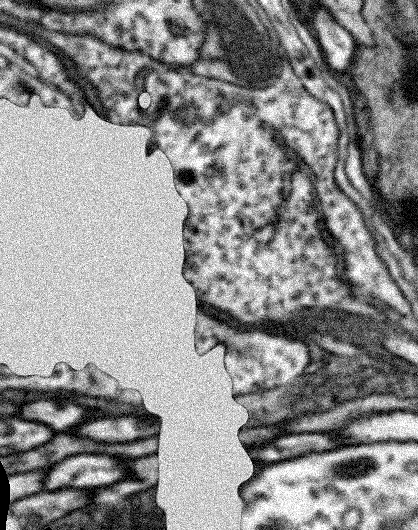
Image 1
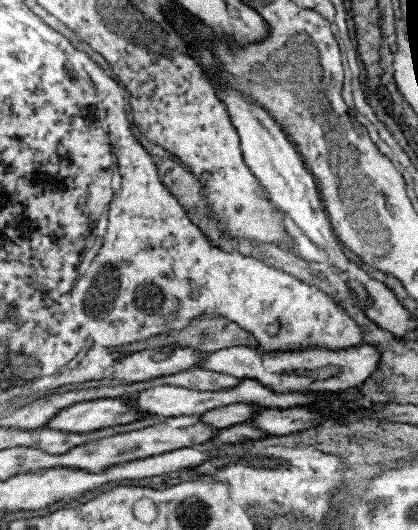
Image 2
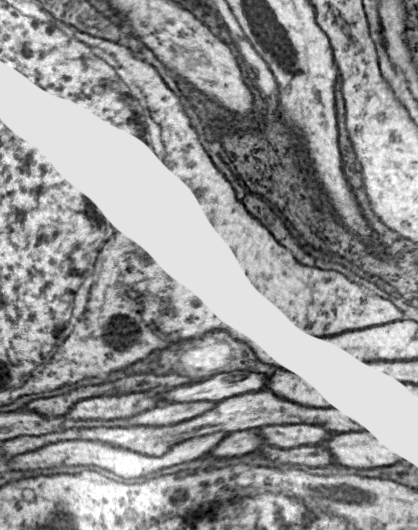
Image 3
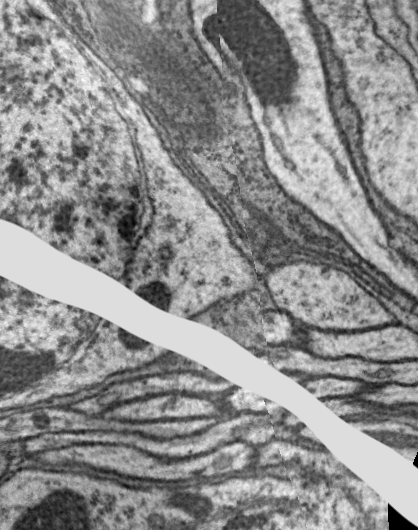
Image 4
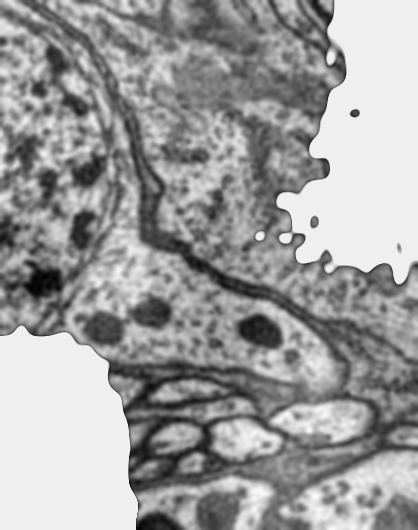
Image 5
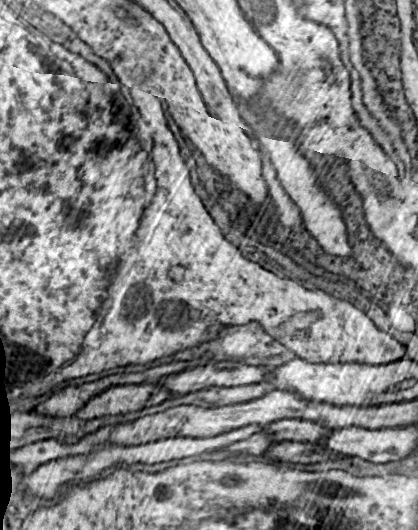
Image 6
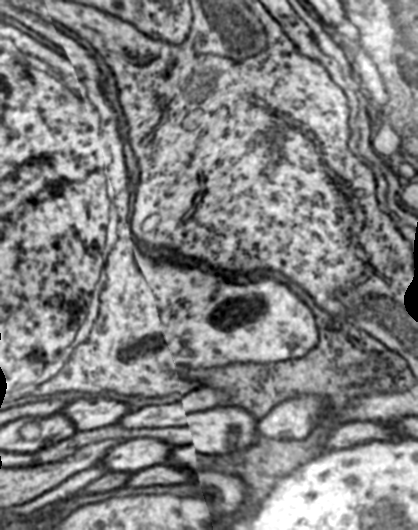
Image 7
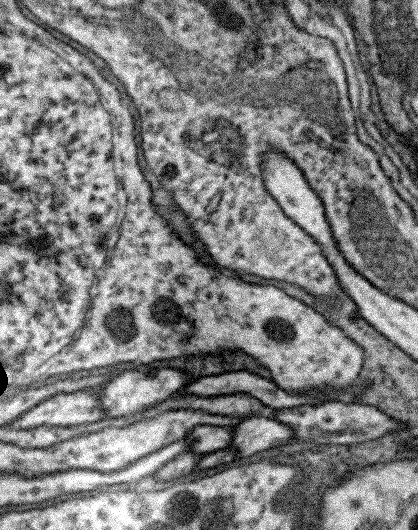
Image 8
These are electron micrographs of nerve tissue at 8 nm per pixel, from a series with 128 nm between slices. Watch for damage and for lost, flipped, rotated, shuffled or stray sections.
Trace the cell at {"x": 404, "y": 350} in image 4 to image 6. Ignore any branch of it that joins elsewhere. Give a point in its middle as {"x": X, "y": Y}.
{"x": 353, "y": 385}

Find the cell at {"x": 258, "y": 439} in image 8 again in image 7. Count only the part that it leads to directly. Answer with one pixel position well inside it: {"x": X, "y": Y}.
{"x": 218, "y": 430}

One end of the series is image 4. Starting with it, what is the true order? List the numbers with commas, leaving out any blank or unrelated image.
4, 3, 6, 2, 8, 5, 7, 1

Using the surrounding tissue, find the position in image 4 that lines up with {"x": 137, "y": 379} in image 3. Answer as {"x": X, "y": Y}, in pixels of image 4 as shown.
{"x": 161, "y": 385}

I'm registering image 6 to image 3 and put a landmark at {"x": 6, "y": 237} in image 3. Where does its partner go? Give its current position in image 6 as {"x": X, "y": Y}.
{"x": 48, "y": 223}

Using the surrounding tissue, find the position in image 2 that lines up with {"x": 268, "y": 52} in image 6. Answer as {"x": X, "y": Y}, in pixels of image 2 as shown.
{"x": 274, "y": 28}

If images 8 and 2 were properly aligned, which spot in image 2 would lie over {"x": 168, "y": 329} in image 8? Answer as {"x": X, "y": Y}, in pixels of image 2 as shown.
{"x": 154, "y": 320}

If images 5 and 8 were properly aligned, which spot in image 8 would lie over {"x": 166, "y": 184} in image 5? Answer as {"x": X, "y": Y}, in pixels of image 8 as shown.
{"x": 162, "y": 191}

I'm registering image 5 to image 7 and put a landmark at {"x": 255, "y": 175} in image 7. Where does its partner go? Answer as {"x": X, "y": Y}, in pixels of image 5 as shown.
{"x": 265, "y": 200}

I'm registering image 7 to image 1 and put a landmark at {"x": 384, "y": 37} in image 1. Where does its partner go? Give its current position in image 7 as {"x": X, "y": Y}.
{"x": 395, "y": 14}

